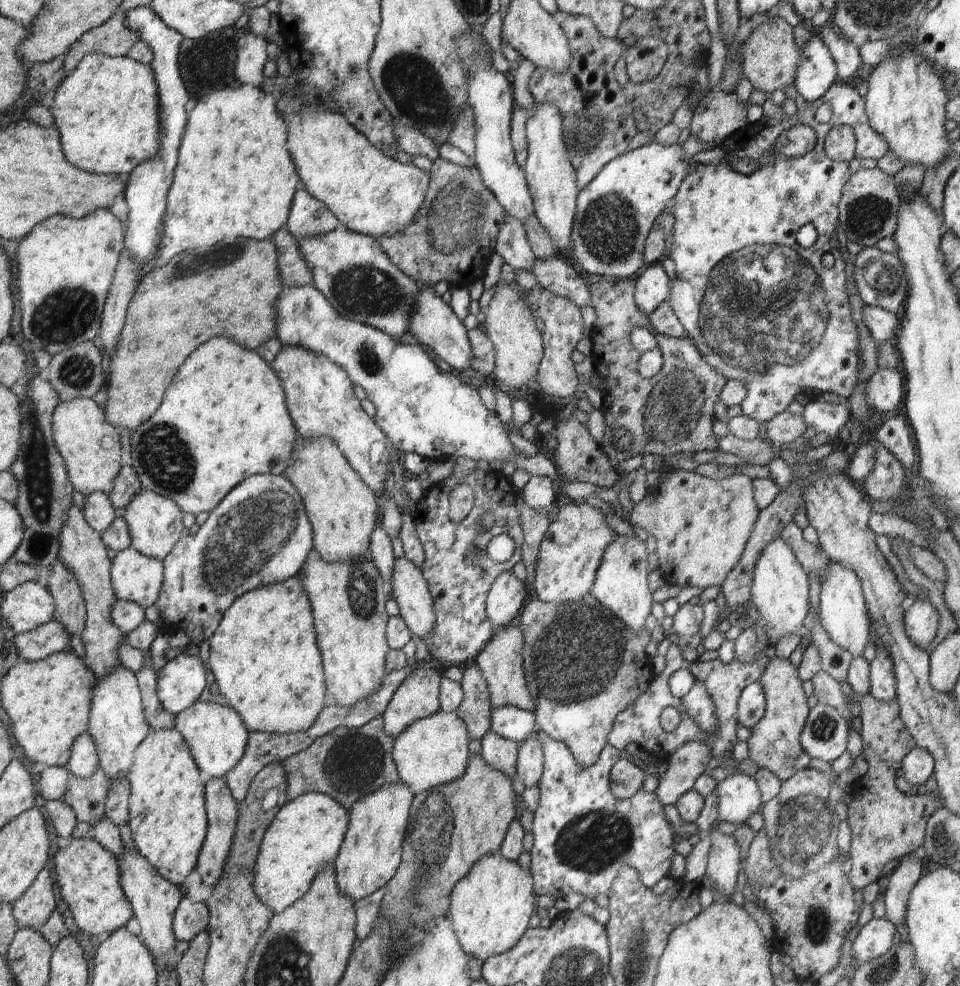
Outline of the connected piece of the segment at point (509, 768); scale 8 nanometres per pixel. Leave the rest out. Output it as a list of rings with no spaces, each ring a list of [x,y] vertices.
[[[490,730],[481,738],[483,759],[496,770],[503,772],[511,783],[516,774],[518,743]]]

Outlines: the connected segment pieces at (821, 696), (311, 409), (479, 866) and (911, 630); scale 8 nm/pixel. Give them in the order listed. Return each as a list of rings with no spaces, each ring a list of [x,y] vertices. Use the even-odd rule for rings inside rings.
[[[822,670],[818,671],[811,680],[814,686],[813,694],[818,698],[818,702],[833,706],[840,711],[848,724],[851,724],[853,718],[850,713],[851,705],[847,696],[840,689],[841,684]]]
[[[284,345],[269,365],[281,380],[288,414],[298,436],[304,439],[331,438],[366,486],[379,498],[386,495],[384,480],[392,479],[392,464],[402,461],[402,453],[362,409],[348,373],[323,354]]]
[[[485,854],[479,858],[451,890],[448,916],[453,922],[460,946],[470,957],[479,958],[482,962],[492,955],[502,954],[520,940],[528,928],[528,921],[536,913],[537,903],[534,883],[530,869],[524,869],[518,861],[508,860],[501,854]]]
[[[912,599],[906,605],[904,614],[905,633],[917,647],[928,648],[936,636],[939,617],[938,611],[930,601]]]

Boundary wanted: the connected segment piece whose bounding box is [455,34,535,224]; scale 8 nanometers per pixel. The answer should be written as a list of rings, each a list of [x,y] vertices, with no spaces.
[[[460,35],[455,40],[455,47],[467,73],[467,102],[474,112],[475,166],[480,171],[484,184],[494,193],[506,214],[524,224],[527,216],[534,215],[535,206],[523,168],[516,162],[511,141],[511,118],[516,105],[513,86],[504,73],[496,71],[487,61],[481,51],[483,46],[476,37]]]

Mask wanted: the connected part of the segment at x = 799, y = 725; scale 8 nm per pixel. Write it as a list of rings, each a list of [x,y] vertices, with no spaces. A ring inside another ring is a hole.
[[[772,657],[765,666],[758,681],[765,692],[766,708],[760,722],[751,730],[747,740],[749,757],[760,769],[768,769],[782,782],[788,780],[796,771],[808,767],[812,759],[801,747],[799,738],[804,728],[809,708],[806,694],[802,689],[803,681],[798,676],[798,669],[789,659]]]

